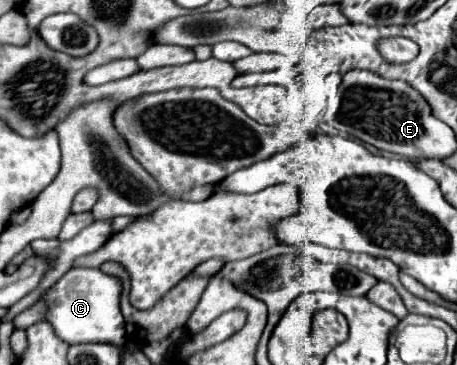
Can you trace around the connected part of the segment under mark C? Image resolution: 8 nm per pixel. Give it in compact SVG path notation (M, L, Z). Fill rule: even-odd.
M71 268L41 298L47 300L47 322L53 324L59 338L69 344L113 344L125 346L125 320L119 308L121 280L103 274L97 268Z

